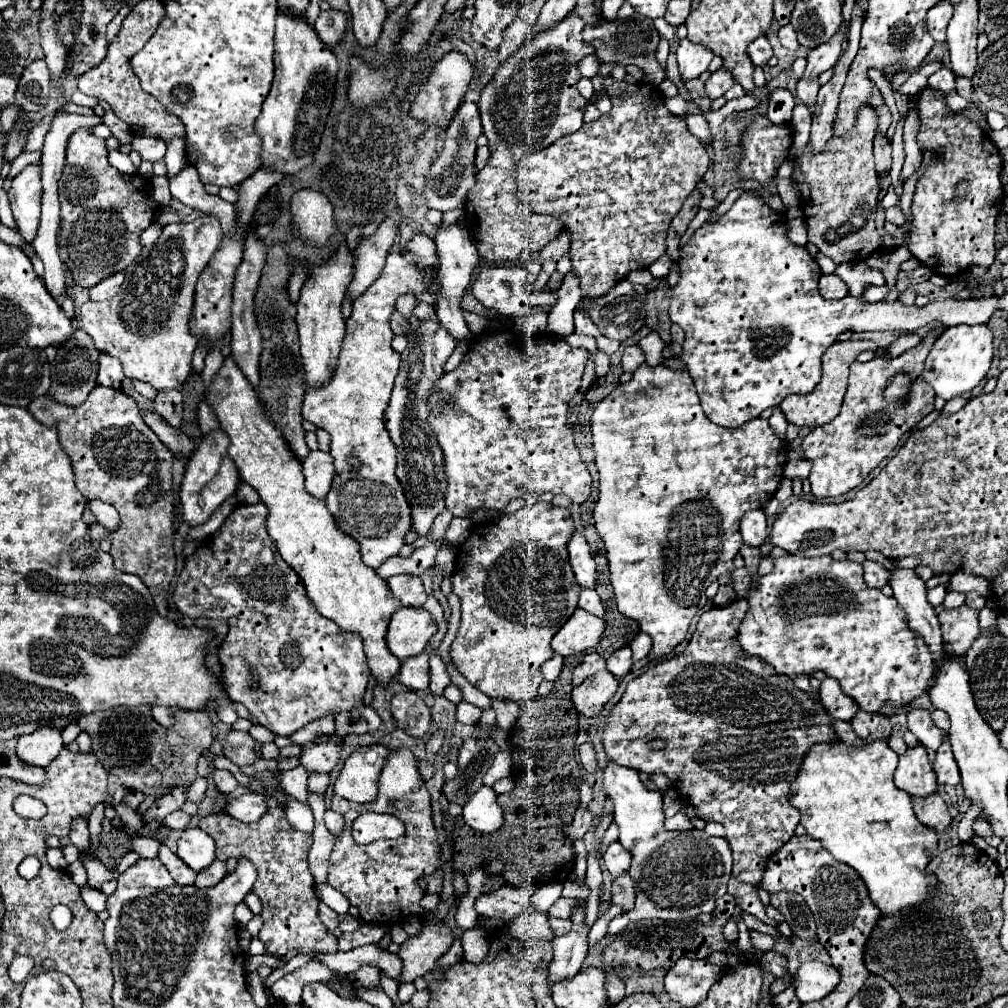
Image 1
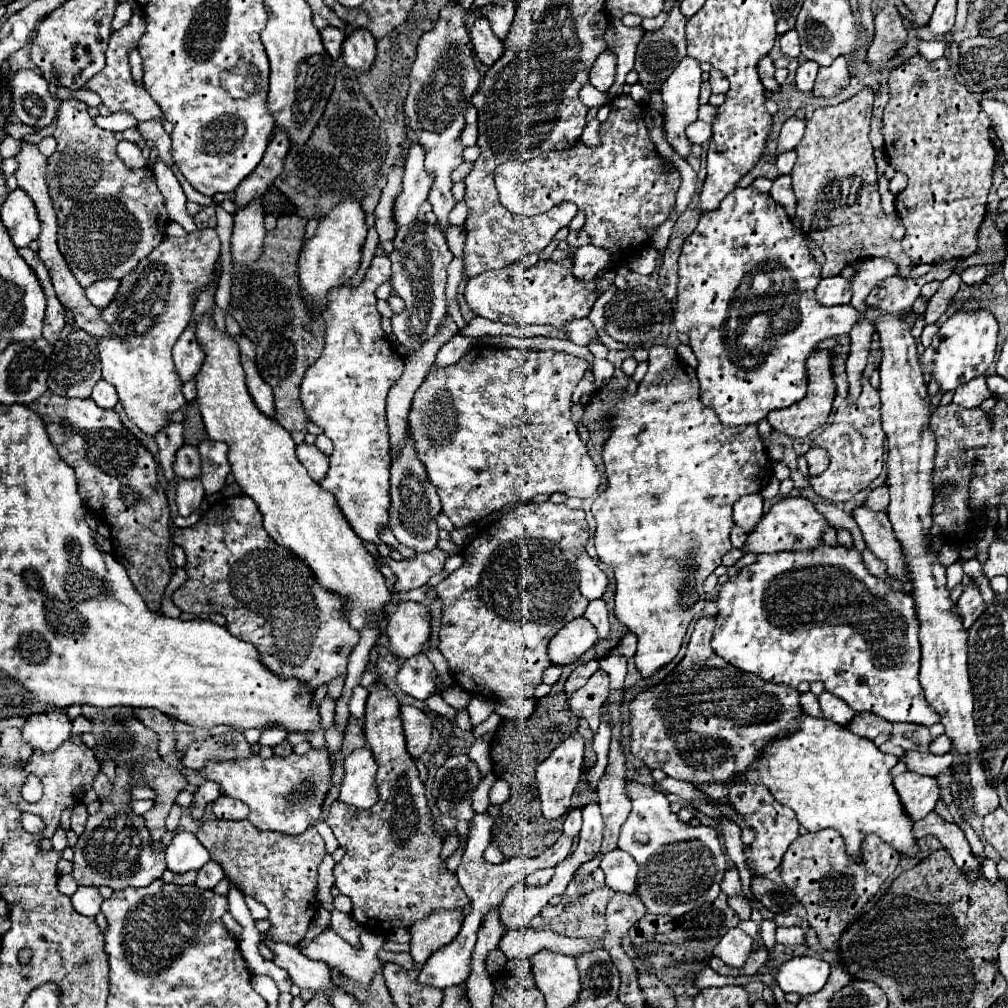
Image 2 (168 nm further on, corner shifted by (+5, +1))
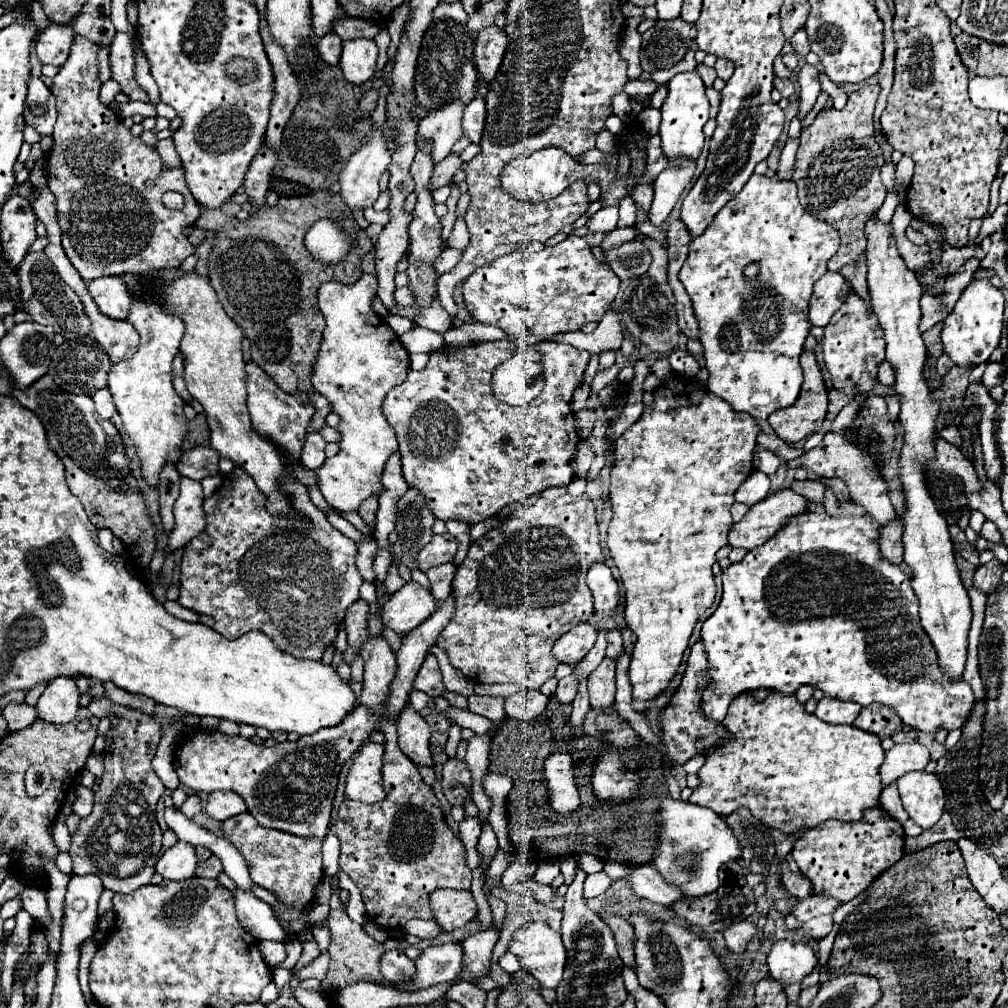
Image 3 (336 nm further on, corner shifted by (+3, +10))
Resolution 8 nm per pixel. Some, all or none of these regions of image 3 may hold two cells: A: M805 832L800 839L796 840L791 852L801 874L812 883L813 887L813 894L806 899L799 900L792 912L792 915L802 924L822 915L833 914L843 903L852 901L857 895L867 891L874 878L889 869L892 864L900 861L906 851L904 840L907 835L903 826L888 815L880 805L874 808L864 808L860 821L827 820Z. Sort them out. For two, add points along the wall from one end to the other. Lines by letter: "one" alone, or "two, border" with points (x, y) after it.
A: two, border (812, 894), (832, 896), (843, 902)

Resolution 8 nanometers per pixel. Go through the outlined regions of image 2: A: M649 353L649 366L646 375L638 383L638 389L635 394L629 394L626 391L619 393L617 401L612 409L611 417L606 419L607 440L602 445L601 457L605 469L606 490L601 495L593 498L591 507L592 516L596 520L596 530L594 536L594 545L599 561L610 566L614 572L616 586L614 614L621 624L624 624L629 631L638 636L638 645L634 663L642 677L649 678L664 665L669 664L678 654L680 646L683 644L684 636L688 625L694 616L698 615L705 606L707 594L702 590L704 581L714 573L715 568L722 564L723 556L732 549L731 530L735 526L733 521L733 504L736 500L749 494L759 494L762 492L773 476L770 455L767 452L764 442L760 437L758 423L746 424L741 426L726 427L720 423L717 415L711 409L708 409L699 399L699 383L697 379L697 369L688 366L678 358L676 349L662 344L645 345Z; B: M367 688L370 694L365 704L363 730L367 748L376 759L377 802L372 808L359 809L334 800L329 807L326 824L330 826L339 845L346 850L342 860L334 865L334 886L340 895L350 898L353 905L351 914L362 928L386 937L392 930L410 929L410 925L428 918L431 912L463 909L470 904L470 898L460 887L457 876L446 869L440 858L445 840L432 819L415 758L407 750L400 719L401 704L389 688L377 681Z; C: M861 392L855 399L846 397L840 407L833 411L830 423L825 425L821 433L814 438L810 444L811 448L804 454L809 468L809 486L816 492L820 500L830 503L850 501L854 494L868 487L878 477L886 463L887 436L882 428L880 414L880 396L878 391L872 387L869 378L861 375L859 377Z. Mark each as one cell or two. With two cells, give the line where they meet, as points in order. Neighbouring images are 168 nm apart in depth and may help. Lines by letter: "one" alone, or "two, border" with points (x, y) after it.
A: one
B: one
C: two, border (811, 447), (821, 447), (828, 454), (829, 462), (818, 474), (809, 476)

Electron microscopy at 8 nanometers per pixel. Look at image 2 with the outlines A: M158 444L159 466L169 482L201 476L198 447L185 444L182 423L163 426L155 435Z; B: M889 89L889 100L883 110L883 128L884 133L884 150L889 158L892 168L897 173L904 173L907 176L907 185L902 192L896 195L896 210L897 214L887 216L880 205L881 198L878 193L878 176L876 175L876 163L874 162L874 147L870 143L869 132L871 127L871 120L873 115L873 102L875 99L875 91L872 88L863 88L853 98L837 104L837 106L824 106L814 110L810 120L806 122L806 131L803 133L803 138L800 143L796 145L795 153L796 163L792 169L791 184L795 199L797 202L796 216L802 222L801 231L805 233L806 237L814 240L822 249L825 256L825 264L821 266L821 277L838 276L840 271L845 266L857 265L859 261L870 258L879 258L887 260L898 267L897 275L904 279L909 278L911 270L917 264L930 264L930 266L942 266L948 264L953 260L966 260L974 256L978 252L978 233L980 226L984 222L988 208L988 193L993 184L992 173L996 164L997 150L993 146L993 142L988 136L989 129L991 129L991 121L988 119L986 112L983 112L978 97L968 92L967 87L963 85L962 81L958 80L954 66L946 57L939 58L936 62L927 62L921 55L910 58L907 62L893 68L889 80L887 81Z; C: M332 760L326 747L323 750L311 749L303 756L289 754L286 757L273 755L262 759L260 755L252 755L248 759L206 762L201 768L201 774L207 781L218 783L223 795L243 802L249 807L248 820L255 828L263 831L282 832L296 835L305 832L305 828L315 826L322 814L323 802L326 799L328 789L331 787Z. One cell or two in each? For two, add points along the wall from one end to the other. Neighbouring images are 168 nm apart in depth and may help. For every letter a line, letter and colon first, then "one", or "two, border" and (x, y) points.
A: two, border (184, 444), (175, 452), (171, 463), (171, 468), (178, 479)
B: two, border (897, 214), (904, 229), (900, 240), (902, 251), (915, 264)
C: one

